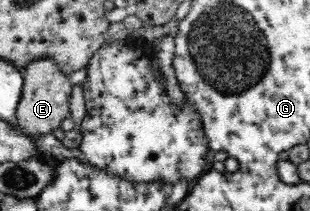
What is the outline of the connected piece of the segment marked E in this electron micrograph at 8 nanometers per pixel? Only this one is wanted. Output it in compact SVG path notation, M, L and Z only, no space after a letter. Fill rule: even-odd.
M48 57L33 61L23 70L23 89L16 111L16 123L29 136L44 136L60 128L62 120L69 115L72 85L69 78Z

